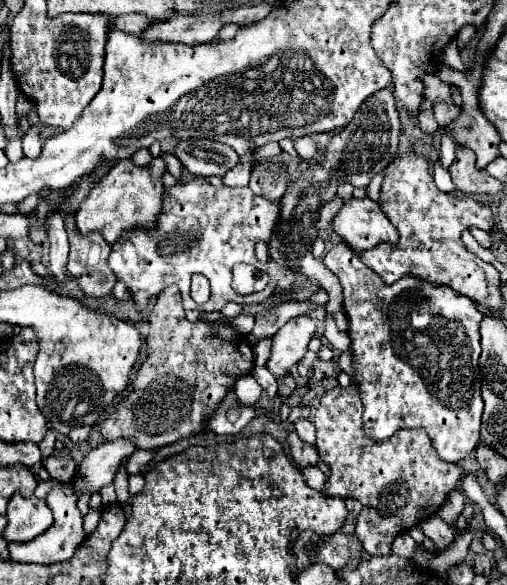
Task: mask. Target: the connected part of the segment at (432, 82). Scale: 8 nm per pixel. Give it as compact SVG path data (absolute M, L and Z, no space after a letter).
M437 75L425 77L425 97L427 97L431 103L439 103L439 101L453 103L451 87L449 87L447 83L443 83Z

